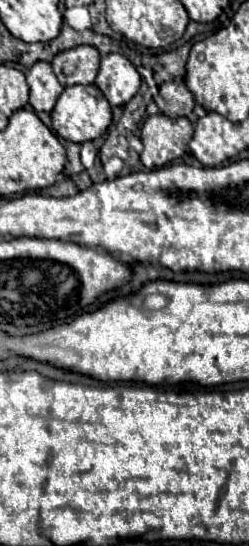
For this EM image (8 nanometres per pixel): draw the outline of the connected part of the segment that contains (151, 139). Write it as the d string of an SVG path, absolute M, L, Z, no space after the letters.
M162 113L146 117L142 125L144 151L140 159L146 169L160 169L166 163L182 157L192 139L193 124L186 117L170 119Z

